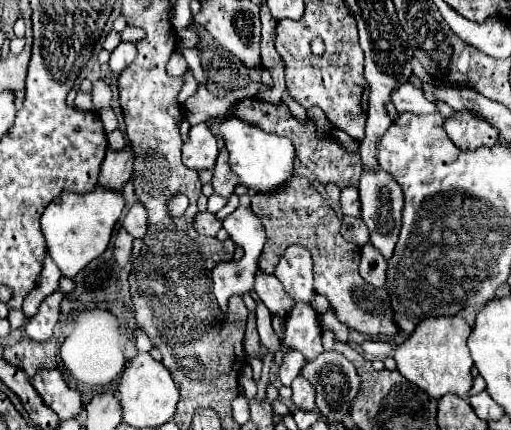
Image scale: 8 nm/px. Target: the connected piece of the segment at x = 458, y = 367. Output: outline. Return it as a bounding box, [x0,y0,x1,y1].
[393,316,473,398]

